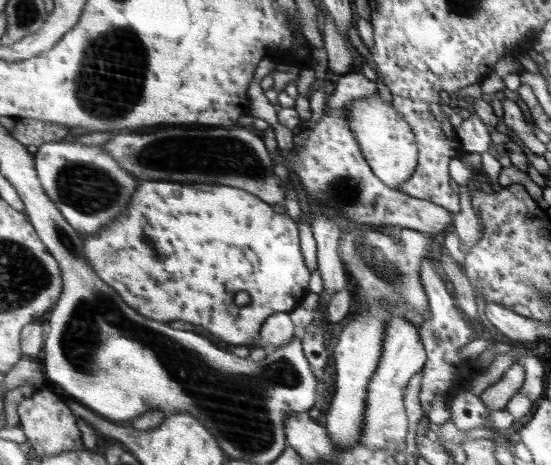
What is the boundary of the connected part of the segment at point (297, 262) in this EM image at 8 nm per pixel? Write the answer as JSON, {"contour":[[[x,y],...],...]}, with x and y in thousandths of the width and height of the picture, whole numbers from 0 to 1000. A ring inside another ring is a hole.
{"contour":[[[258,391],[249,404],[247,417],[240,422],[227,456],[207,477],[200,477],[196,486],[189,486],[185,495],[167,503],[167,508],[151,510],[152,546],[160,568],[167,574],[172,591],[185,600],[196,615],[201,615],[218,630],[221,645],[236,656],[236,662],[250,662],[250,671],[258,671],[261,680],[272,680],[276,688],[294,688],[294,692],[312,692],[312,688],[338,688],[348,697],[363,697],[374,701],[374,710],[385,714],[385,723],[410,733],[423,742],[452,744],[466,729],[479,701],[481,688],[501,675],[503,671],[526,673],[537,658],[550,649],[561,624],[563,585],[552,568],[548,540],[543,518],[541,484],[512,454],[505,454],[495,443],[477,432],[472,424],[465,426],[459,415],[425,398],[410,400],[381,400],[381,396],[330,396],[325,391]],[[432,628],[450,628],[454,632],[454,649],[443,658],[428,658],[421,645]]]}

